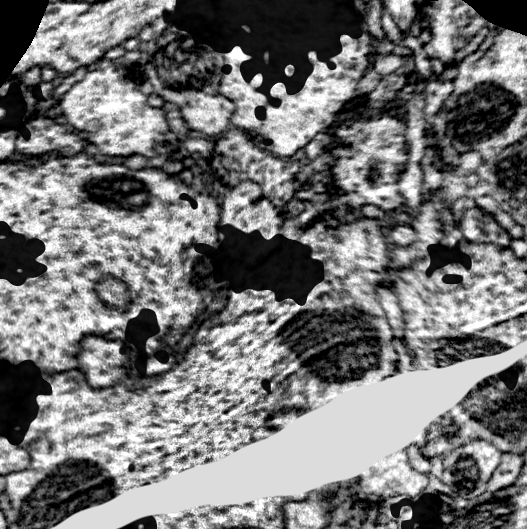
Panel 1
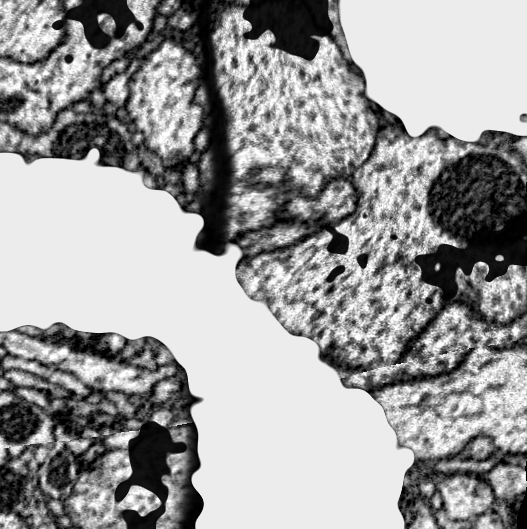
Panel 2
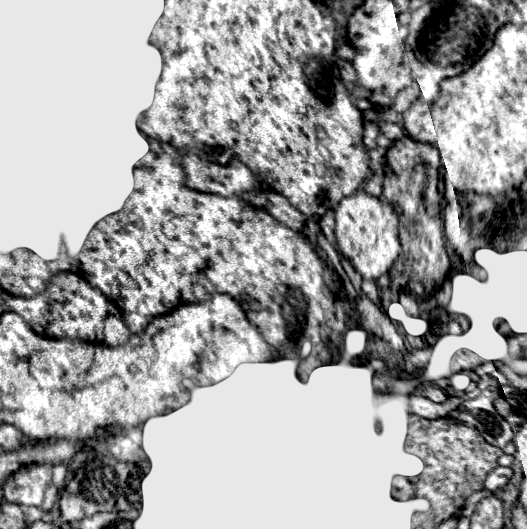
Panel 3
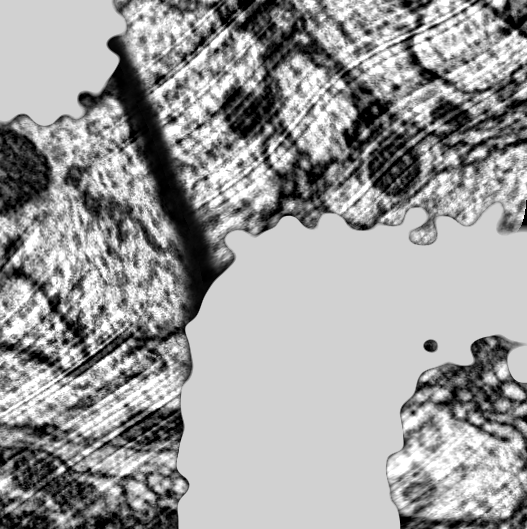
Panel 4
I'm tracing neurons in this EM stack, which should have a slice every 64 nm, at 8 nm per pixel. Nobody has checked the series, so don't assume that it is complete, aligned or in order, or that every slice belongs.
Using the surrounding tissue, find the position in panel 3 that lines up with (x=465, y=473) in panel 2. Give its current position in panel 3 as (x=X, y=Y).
(x=21, y=458)

